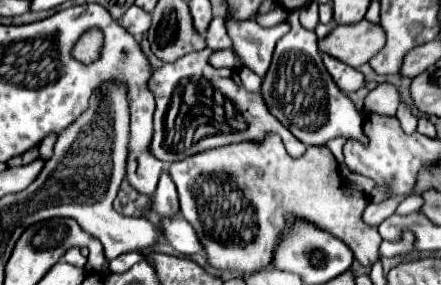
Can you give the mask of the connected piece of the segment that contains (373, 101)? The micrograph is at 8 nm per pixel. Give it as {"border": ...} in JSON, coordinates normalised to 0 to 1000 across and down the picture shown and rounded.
{"border":[[[864,291],[855,312],[832,326],[828,389],[859,396],[859,404],[896,404],[905,361],[909,361],[909,340],[900,305],[891,305],[887,291]]]}

